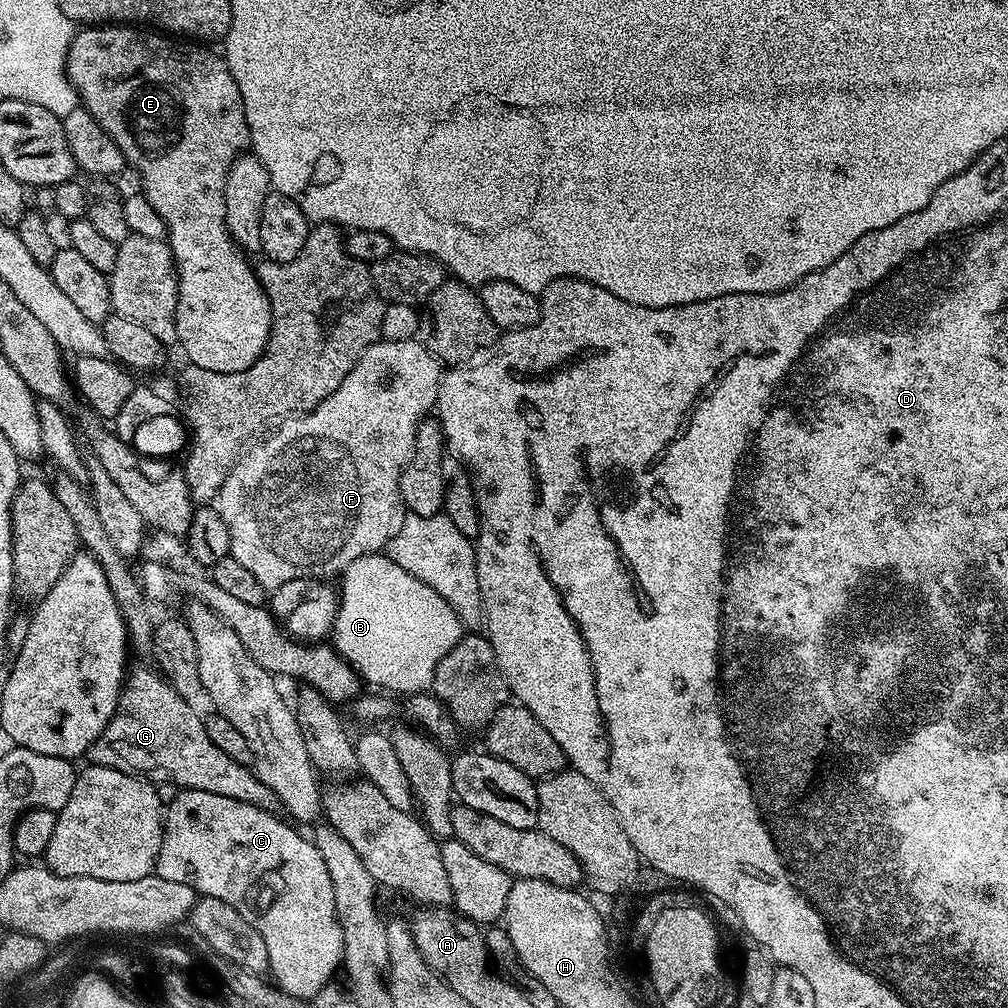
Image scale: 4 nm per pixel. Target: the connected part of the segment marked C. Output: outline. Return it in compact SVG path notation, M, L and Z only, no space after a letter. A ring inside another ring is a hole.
M185 788L175 793L177 796L172 801L167 801L166 811L162 816L162 835L160 838L160 853L156 859L155 875L166 878L166 882L182 882L190 886L200 896L210 898L222 898L226 906L234 906L258 934L262 934L262 942L266 942L266 954L268 962L267 971L272 971L271 979L276 987L280 988L288 995L292 995L298 1002L304 1002L311 996L316 996L328 984L328 979L332 975L337 975L344 958L344 943L342 942L342 926L338 922L338 914L334 910L334 888L330 886L330 874L326 874L326 862L322 862L322 854L318 854L315 843L304 836L299 836L293 825L287 819L279 820L276 812L267 812L264 808L259 808L253 804L247 804L234 798L226 798L222 794L210 794L206 790L194 790Z

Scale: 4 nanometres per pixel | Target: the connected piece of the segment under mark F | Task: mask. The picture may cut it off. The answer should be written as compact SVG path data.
M381 338L360 355L354 370L350 370L350 374L346 374L346 378L342 378L338 390L331 392L317 408L287 417L279 425L281 428L277 432L270 433L261 444L253 443L241 455L236 465L228 472L224 485L220 487L218 507L222 514L222 522L226 522L226 530L230 530L231 556L238 562L242 562L242 566L246 566L246 570L250 570L250 574L254 574L254 578L258 578L258 582L262 582L265 590L273 590L291 579L328 578L331 572L343 573L344 569L350 566L350 562L363 556L375 556L387 549L394 534L398 534L398 530L402 530L406 509L404 499L400 496L400 479L412 456L418 426L435 409L441 375L441 361L424 349L419 339L388 341Z

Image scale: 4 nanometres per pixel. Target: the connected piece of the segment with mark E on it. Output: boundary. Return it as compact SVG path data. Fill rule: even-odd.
M84 26L79 29L73 35L72 44L68 48L68 80L74 87L76 87L76 95L79 103L85 108L85 110L95 118L98 122L98 126L102 126L102 130L106 130L106 134L112 141L116 143L116 148L122 155L124 155L125 161L134 169L138 170L138 174L142 178L142 186L144 187L142 195L148 199L150 206L154 206L154 210L158 210L158 214L164 219L164 226L166 229L166 243L169 248L172 249L172 258L176 261L176 276L180 281L178 282L178 306L176 307L176 338L178 341L178 348L184 351L184 356L188 359L187 363L194 368L201 368L207 372L241 372L246 370L260 355L264 352L264 347L268 344L268 336L272 333L272 311L270 310L270 302L266 298L264 293L264 287L260 284L260 279L256 276L255 267L250 263L248 265L249 257L245 255L243 251L237 245L233 244L232 236L228 232L226 226L226 202L224 201L224 183L226 182L226 174L230 170L232 161L237 156L241 155L242 150L249 147L250 141L248 139L248 123L246 122L246 114L244 113L244 107L242 106L242 94L238 94L238 82L234 82L234 74L230 74L227 64L219 55L216 56L212 52L207 52L207 47L201 46L196 42L181 42L176 38L169 38L164 34L157 34L155 31L147 30L148 32L139 32L139 27L136 26Z

